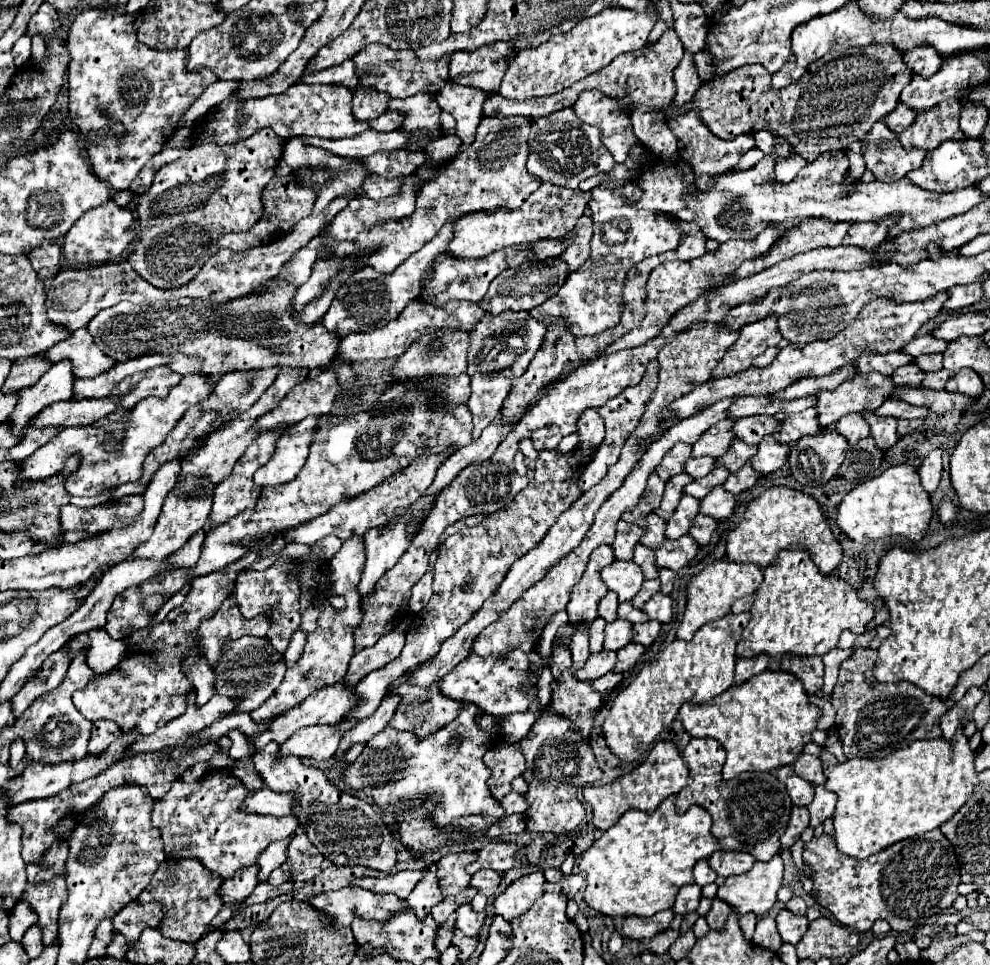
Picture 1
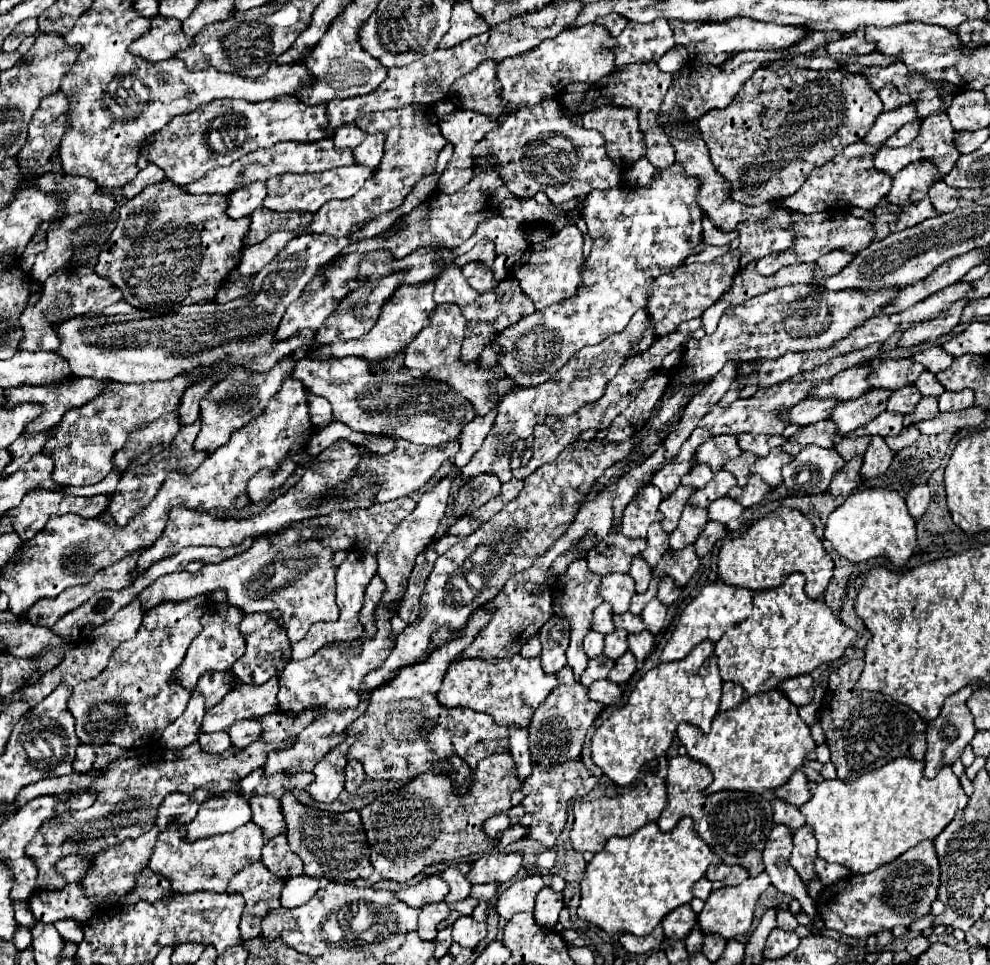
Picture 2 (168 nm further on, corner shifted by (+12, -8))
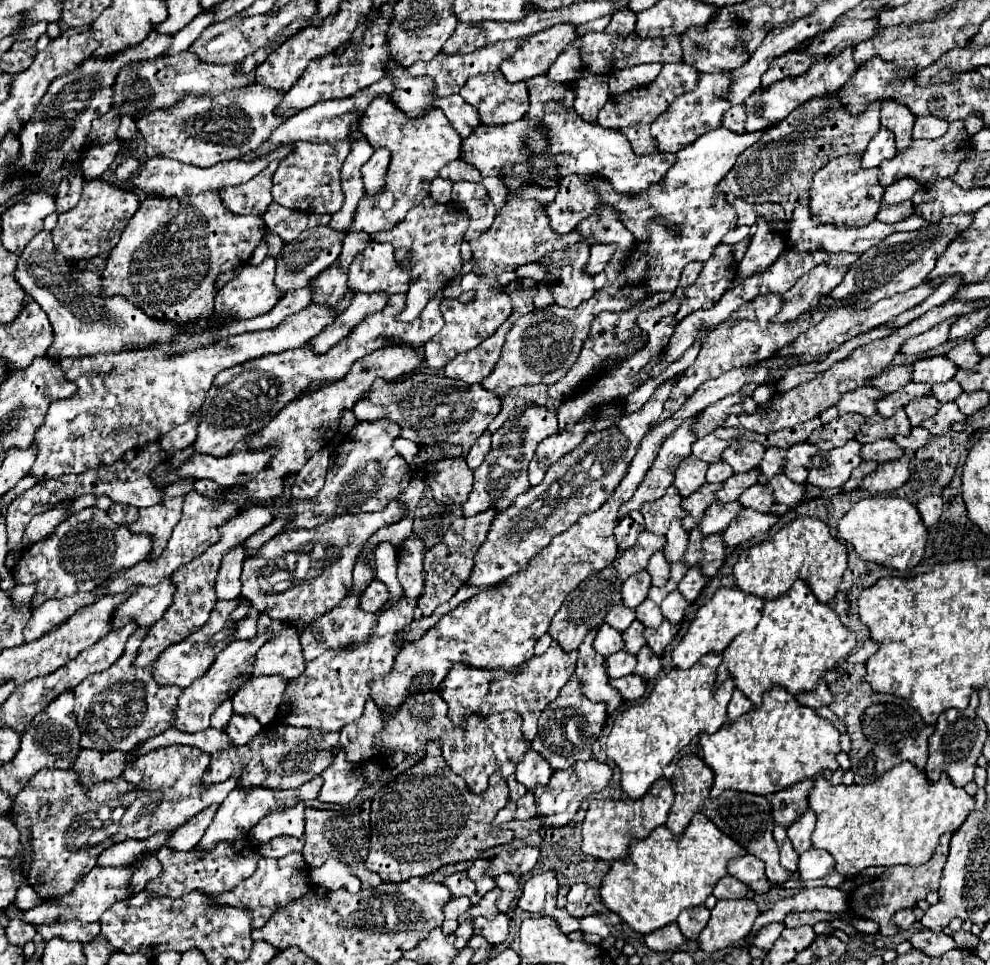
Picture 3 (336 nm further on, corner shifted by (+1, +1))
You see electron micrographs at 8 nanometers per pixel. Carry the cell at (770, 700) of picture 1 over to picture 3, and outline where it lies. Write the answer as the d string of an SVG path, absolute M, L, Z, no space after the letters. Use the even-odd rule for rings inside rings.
M772 687L764 695L762 707L748 711L736 723L722 727L714 735L702 733L700 747L704 751L704 763L714 771L714 785L710 791L712 797L718 797L728 789L754 795L770 795L786 787L792 787L794 783L814 779L824 769L836 771L838 769L836 755L840 753L840 731L828 719L822 719L814 709L802 707L794 699L794 695L784 691L784 687Z

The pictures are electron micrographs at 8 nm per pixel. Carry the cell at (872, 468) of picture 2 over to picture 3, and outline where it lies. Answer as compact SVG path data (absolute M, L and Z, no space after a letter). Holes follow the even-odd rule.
M908 455L896 459L896 461L888 461L888 463L880 463L878 469L870 475L864 477L860 489L870 491L874 495L882 495L882 493L892 493L896 489L900 489L910 477L910 469L908 469Z

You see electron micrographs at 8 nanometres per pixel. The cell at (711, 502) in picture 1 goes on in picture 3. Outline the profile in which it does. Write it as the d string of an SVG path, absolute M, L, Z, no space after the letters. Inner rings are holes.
M756 483L752 485L750 489L746 489L740 499L738 499L744 507L750 507L750 509L756 509L756 511L764 511L768 513L772 509L772 505L776 503L776 499L772 499L772 489L770 487L764 487L762 483Z

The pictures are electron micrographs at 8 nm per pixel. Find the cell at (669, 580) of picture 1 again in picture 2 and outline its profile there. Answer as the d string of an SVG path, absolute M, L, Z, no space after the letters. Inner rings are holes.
M671 578L659 580L659 592L657 592L657 598L659 598L665 606L673 604L673 602L679 598L679 592L681 592L681 588L679 588Z

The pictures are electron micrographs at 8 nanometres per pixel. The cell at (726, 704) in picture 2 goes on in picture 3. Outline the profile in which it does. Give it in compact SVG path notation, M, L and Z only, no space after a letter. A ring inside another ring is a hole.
M734 691L732 699L730 699L730 705L728 705L728 721L726 723L734 723L740 715L748 713L752 709L752 703L748 701L746 695L742 695L742 691Z

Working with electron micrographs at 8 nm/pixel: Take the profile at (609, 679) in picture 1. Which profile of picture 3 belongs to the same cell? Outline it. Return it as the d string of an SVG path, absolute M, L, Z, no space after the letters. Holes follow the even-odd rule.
M628 675L620 679L610 679L610 685L628 701L636 701L644 695L646 691L646 681L640 679L638 675Z

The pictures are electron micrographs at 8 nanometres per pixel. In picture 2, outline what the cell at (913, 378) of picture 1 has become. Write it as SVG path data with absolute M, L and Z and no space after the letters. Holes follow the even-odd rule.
M913 384L907 388L899 388L897 392L891 392L891 396L887 400L887 410L899 412L899 414L909 414L909 412L913 412L919 398L921 398L921 392L917 392L917 388Z

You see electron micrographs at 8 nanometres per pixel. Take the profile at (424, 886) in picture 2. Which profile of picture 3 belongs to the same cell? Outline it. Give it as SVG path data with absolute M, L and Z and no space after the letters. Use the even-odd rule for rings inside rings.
M454 873L454 875L446 877L444 885L452 891L454 897L470 897L472 905L480 901L480 897L476 893L476 885L466 877L466 873Z

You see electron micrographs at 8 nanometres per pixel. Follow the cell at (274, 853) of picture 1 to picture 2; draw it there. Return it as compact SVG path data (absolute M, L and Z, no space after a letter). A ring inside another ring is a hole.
M261 860L247 864L233 876L227 892L239 892L245 898L245 910L241 920L241 938L251 940L261 934L261 920L271 910L281 908L279 894L283 880L271 874Z

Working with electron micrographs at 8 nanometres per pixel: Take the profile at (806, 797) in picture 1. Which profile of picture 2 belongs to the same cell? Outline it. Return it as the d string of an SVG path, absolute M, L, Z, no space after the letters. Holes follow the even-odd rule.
M775 796L771 798L771 806L773 806L773 820L777 824L787 824L793 830L797 830L799 826L805 824L805 816L799 812L797 806L789 806L785 804L785 800L775 800Z

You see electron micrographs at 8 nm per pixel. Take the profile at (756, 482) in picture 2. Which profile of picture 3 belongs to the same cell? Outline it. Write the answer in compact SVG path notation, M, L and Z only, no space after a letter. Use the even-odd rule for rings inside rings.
M784 473L774 475L766 485L774 489L774 497L776 497L776 501L778 501L780 505L794 507L796 503L800 503L800 501L806 499L806 489L804 489L804 485L792 483Z

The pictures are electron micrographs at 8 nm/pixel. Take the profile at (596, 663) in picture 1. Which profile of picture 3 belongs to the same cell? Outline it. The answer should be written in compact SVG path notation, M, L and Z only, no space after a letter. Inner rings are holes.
M616 651L610 657L606 657L606 671L610 677L626 677L636 667L636 655L626 651Z

